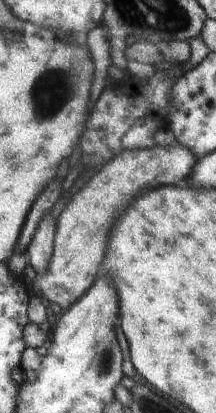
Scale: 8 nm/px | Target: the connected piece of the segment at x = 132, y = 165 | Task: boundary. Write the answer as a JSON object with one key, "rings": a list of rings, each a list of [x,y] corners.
{"rings":[[[178,142],[170,147],[156,145],[152,149],[132,149],[120,153],[116,161],[108,161],[108,165],[104,165],[78,193],[74,193],[72,201],[58,217],[48,269],[44,275],[36,275],[36,285],[43,300],[50,304],[57,303],[65,311],[82,299],[82,295],[94,287],[100,263],[104,261],[110,227],[122,207],[128,205],[130,197],[156,185],[176,185],[191,175],[196,163],[198,158],[195,154]]]}

